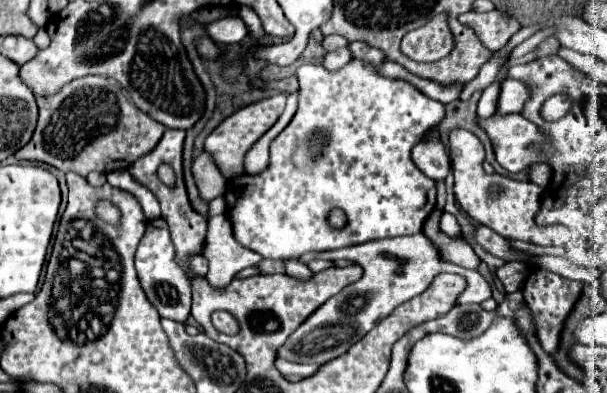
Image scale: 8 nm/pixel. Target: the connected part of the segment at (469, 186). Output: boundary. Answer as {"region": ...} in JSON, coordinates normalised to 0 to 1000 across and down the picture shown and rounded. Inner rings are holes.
{"region":[[[748,328],[741,338],[741,405],[748,425],[748,496],[758,527],[784,562],[820,598],[834,608],[853,608],[880,623],[932,623],[939,613],[939,588],[929,573],[903,573],[890,578],[880,552],[890,537],[890,511],[893,511],[893,476],[876,466],[876,461],[847,461],[837,450],[827,450],[820,440],[797,440],[794,430],[794,364],[791,354],[764,328]],[[811,466],[820,466],[830,476],[827,496],[811,496],[804,476]]]}

